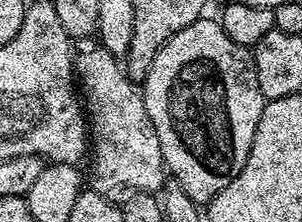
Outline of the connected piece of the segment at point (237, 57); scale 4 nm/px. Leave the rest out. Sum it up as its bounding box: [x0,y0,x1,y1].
[141,16,265,204]

